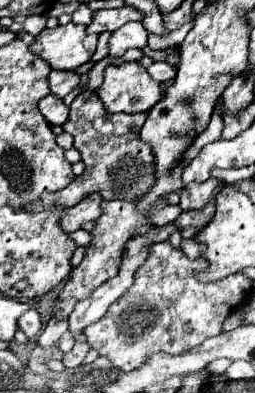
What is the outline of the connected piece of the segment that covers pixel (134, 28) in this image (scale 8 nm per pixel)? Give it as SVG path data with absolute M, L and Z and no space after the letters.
M126 23L122 29L116 29L110 37L110 57L122 57L128 49L142 49L148 43L148 31L142 23Z

